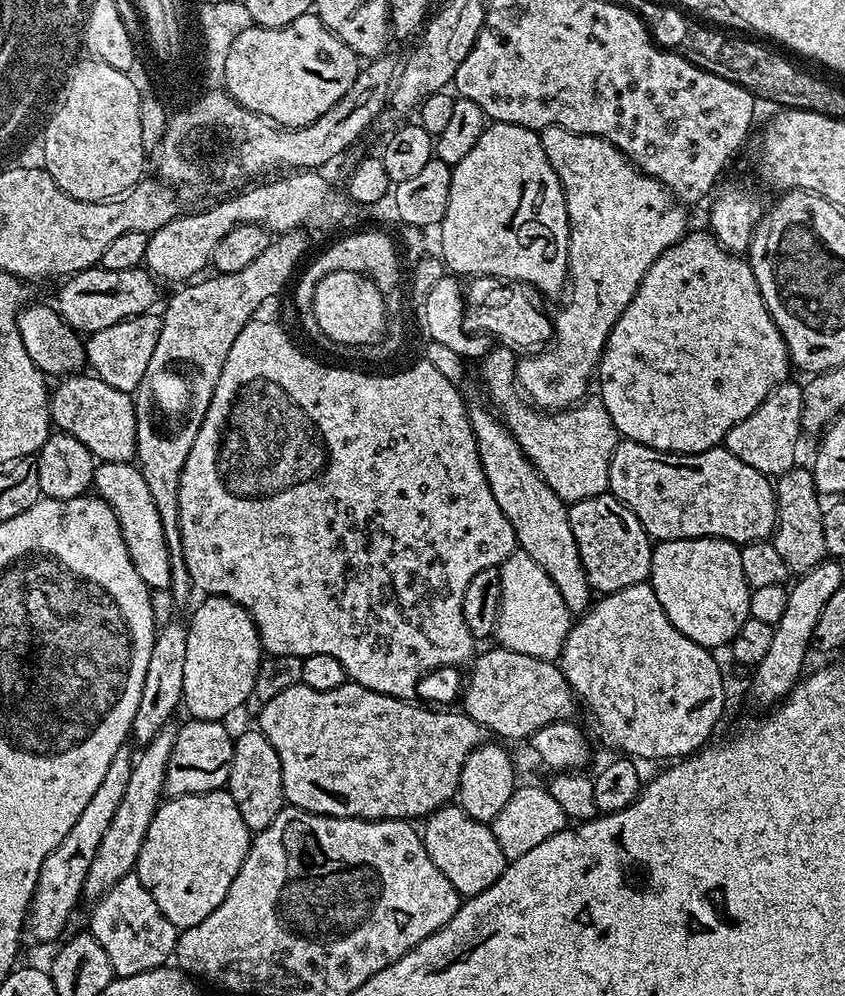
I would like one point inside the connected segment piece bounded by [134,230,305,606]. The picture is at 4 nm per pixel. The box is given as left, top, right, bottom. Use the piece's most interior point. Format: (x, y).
(198, 326)

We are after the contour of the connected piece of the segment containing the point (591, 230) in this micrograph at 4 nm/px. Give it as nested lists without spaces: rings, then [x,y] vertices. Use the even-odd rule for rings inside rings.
[[[550,126],[549,128],[539,129],[539,134],[540,141],[542,142],[542,150],[546,150],[546,158],[550,162],[552,169],[556,171],[556,177],[560,180],[560,185],[564,187],[564,201],[566,202],[566,210],[568,211],[568,279],[570,283],[566,288],[568,301],[561,306],[560,313],[555,313],[554,316],[554,339],[550,347],[545,351],[529,355],[527,358],[519,361],[518,384],[522,389],[523,395],[537,409],[546,412],[559,412],[581,403],[589,395],[588,379],[591,376],[593,379],[594,373],[600,367],[600,355],[604,353],[606,338],[610,334],[610,330],[614,330],[614,322],[618,322],[622,310],[626,310],[626,306],[630,304],[630,298],[634,298],[634,294],[638,290],[642,278],[646,278],[646,270],[650,270],[650,266],[654,261],[671,244],[678,243],[685,236],[689,231],[690,225],[688,225],[688,216],[684,213],[687,211],[679,203],[674,202],[674,197],[668,191],[667,187],[653,176],[647,176],[644,172],[641,172],[636,165],[631,164],[628,158],[622,155],[610,142],[606,142],[597,136],[587,136],[586,134],[571,132],[562,126]]]

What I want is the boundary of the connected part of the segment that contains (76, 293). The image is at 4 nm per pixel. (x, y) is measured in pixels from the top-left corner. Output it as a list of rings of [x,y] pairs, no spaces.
[[[102,267],[87,268],[81,272],[74,272],[63,281],[60,293],[54,299],[54,307],[60,317],[76,332],[91,334],[98,330],[106,330],[106,326],[114,326],[114,322],[122,322],[131,316],[140,316],[153,307],[156,300],[156,284],[147,267],[131,268],[130,270],[106,270]]]

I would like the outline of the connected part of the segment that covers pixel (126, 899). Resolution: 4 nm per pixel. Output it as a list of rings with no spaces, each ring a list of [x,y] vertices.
[[[134,874],[118,878],[104,896],[95,901],[92,917],[86,925],[87,931],[106,950],[110,966],[116,976],[133,976],[142,974],[151,968],[167,965],[176,951],[178,930],[158,910],[158,902],[150,898],[150,890]]]

